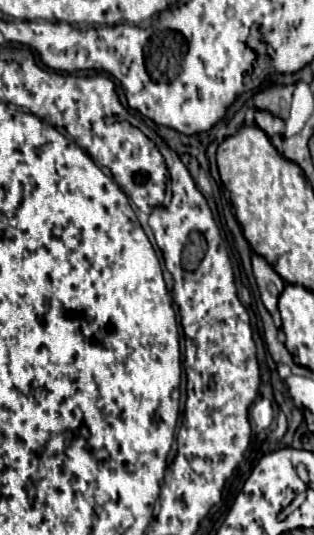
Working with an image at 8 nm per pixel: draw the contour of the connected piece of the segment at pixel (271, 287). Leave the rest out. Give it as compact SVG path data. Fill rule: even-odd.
M253 254L253 274L257 280L257 288L261 294L261 300L265 304L265 308L269 310L269 314L277 314L277 302L281 292L285 290L283 280L279 278L279 274L257 254Z

